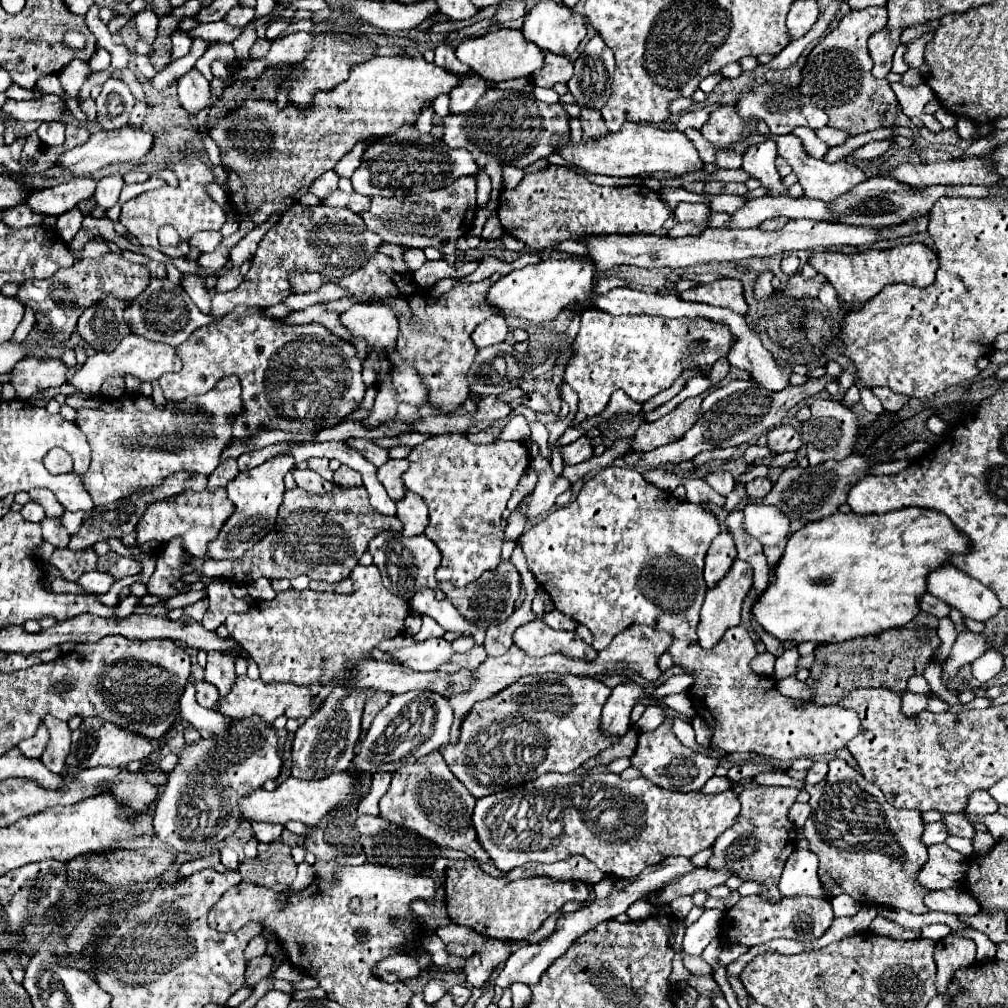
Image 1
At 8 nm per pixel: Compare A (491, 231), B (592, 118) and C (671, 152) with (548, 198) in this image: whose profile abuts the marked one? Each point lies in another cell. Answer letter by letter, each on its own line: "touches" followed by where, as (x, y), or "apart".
A: touches (500, 220)
B: apart
C: touches (576, 167)

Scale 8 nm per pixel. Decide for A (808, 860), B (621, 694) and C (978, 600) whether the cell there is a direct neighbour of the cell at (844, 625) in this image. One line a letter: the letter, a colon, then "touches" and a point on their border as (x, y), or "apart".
A: apart
B: apart
C: touches (932, 572)

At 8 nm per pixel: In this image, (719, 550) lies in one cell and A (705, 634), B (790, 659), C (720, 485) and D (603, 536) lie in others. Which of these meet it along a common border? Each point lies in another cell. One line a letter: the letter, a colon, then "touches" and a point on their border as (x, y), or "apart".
A: touches (723, 576)
B: apart
C: apart
D: touches (704, 559)

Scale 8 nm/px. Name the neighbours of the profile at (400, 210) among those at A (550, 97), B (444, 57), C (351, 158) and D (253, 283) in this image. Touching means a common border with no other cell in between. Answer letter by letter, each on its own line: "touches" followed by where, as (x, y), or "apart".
A: apart
B: apart
C: apart
D: touches (370, 229)

